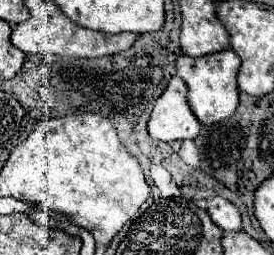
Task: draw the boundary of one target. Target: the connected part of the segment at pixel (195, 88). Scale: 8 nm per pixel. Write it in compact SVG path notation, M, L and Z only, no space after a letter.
M232 49L210 53L204 57L180 55L176 63L178 63L176 73L188 85L188 103L200 123L212 125L212 123L218 123L218 121L234 115L234 109L238 107L238 101L240 101L240 97L238 97L240 91L238 91L236 81L238 81L238 69L240 69L242 61Z

